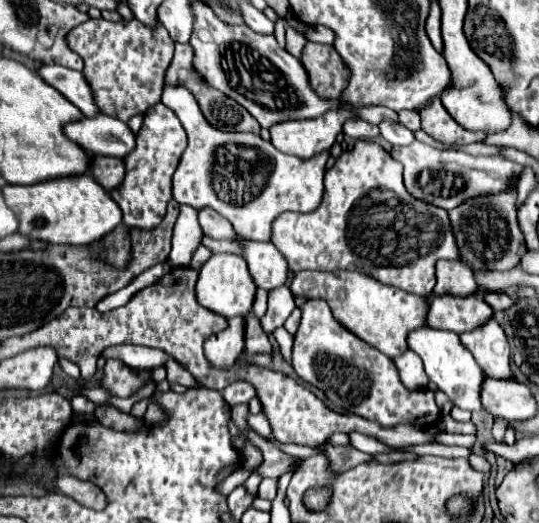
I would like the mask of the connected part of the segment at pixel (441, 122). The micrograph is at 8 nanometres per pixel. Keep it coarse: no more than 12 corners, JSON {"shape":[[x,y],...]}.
{"shape":[[439,99],[421,107],[421,129],[443,143],[485,139],[455,123]]}

